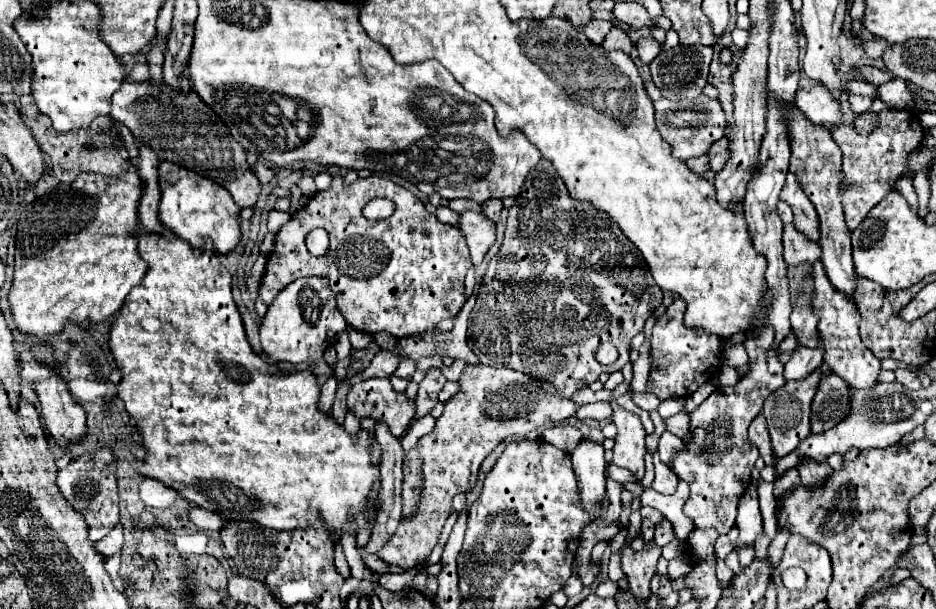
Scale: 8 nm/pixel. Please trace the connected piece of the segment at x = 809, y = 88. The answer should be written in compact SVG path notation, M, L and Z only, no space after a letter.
M820 83L802 85L796 91L796 107L808 121L824 127L832 127L842 119L840 103Z

